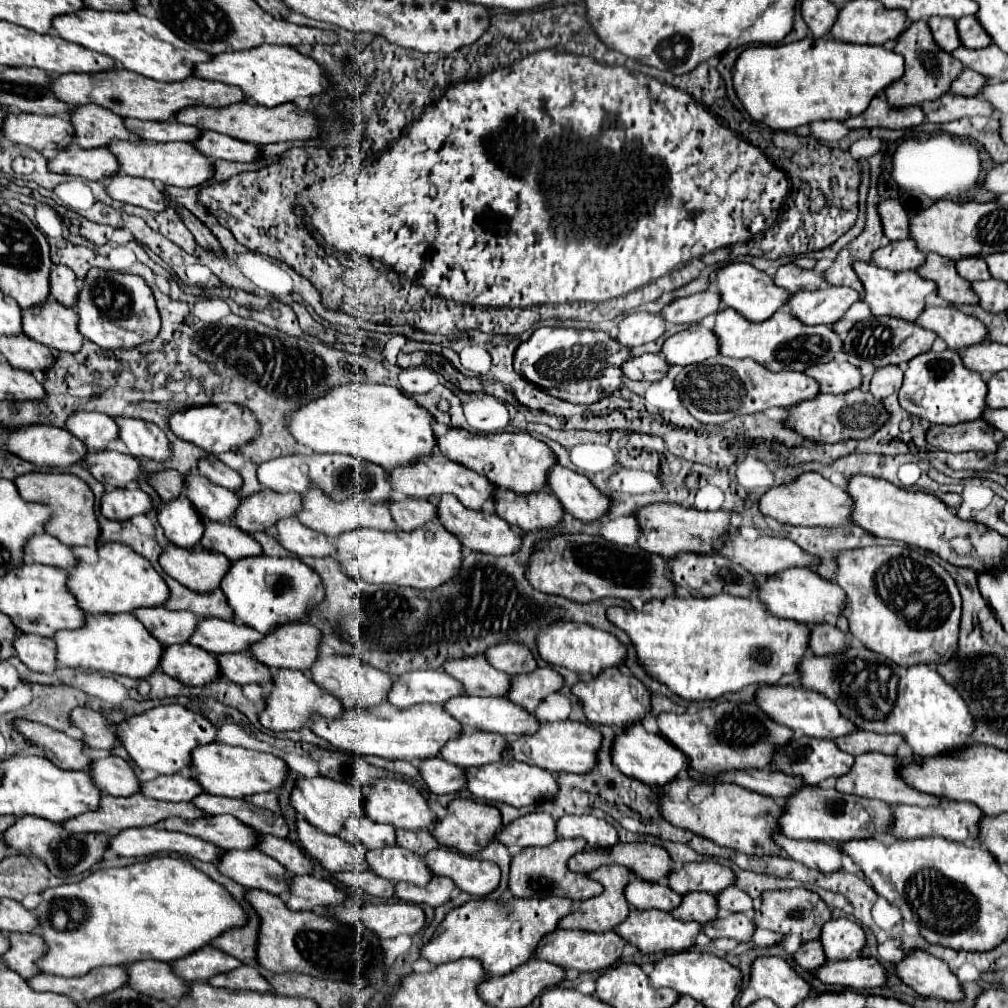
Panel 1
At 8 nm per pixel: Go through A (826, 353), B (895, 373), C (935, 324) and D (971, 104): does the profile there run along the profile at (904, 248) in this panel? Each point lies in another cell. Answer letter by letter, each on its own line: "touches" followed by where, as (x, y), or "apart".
A: apart
B: apart
C: apart
D: apart

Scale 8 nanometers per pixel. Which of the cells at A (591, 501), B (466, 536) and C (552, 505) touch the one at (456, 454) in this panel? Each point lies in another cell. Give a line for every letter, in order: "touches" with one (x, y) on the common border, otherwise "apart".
A: touches (546, 475)
B: apart
C: touches (520, 492)

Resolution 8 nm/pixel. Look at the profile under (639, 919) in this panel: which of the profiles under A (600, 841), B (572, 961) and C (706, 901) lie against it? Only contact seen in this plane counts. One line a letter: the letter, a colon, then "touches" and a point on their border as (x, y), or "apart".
A: apart
B: touches (620, 935)
C: touches (685, 920)

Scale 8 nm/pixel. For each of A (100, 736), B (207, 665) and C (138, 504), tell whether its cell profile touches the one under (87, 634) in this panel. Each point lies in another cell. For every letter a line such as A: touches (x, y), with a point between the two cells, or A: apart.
A: apart
B: touches (160, 657)
C: apart

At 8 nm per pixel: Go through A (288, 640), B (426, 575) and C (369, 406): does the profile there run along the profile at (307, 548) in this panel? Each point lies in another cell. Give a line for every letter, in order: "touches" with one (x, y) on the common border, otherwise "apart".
A: apart
B: touches (334, 547)
C: apart

